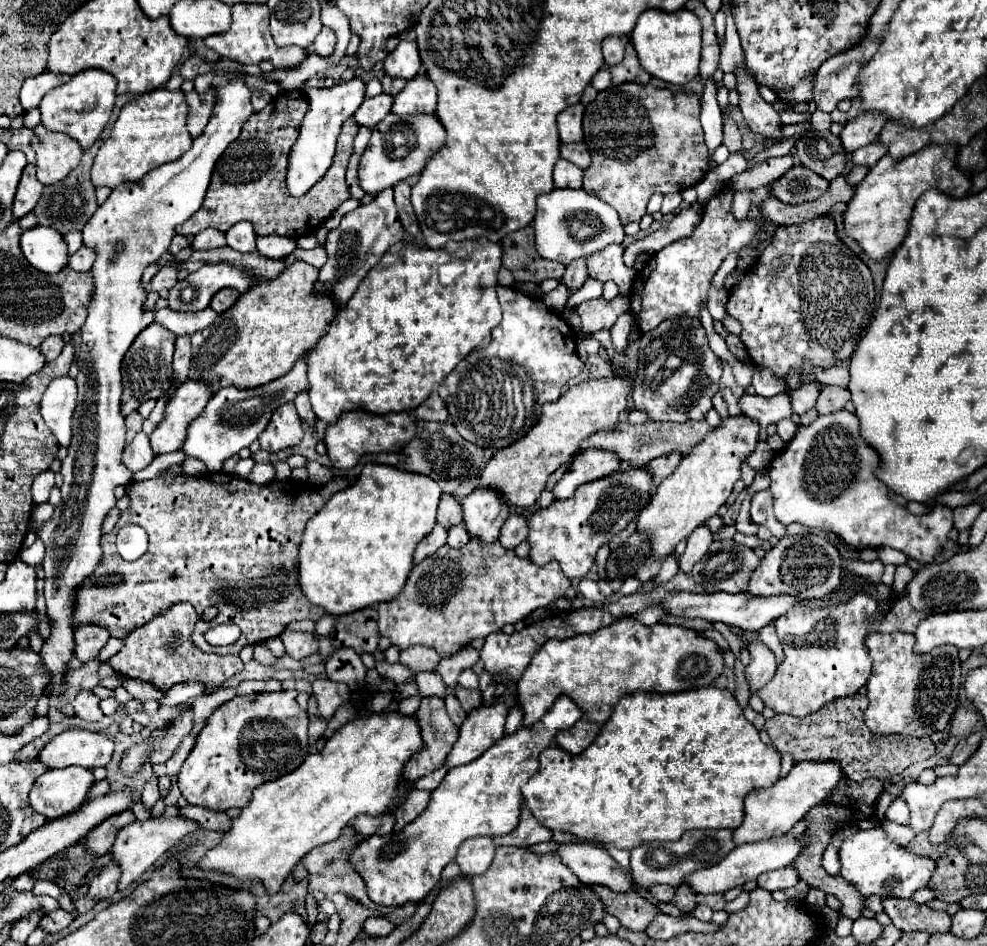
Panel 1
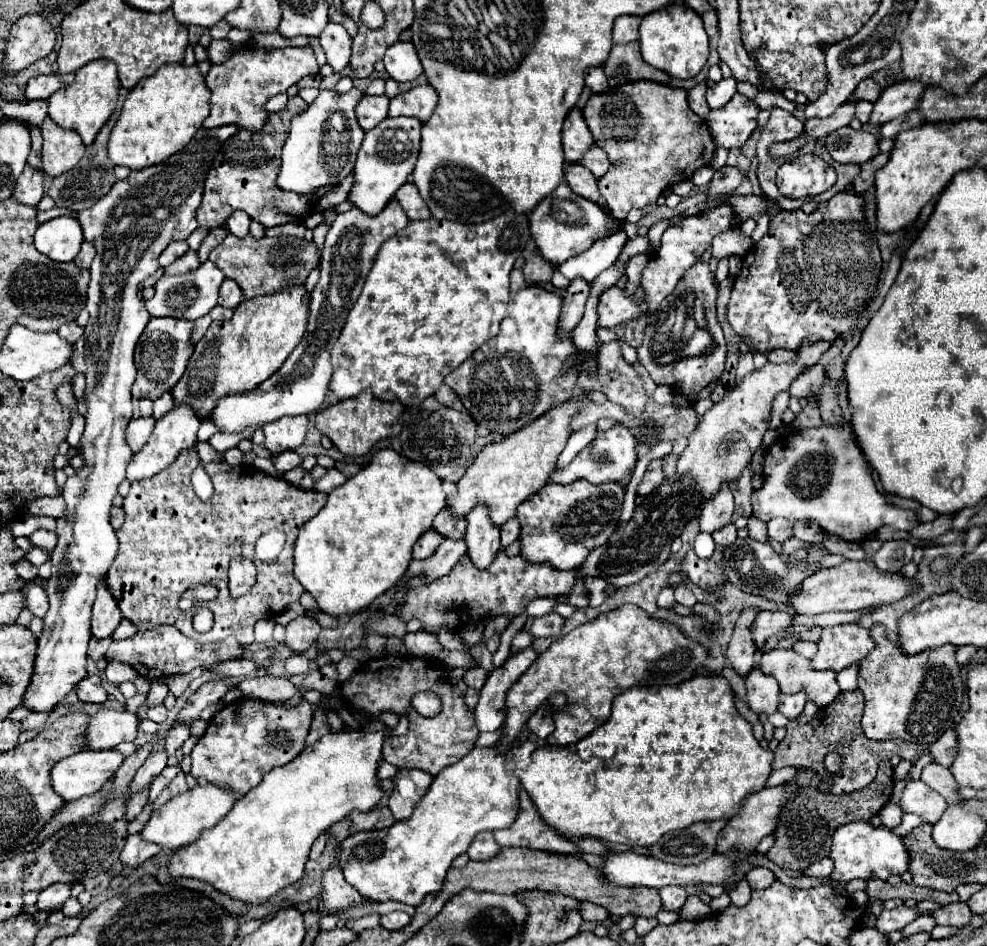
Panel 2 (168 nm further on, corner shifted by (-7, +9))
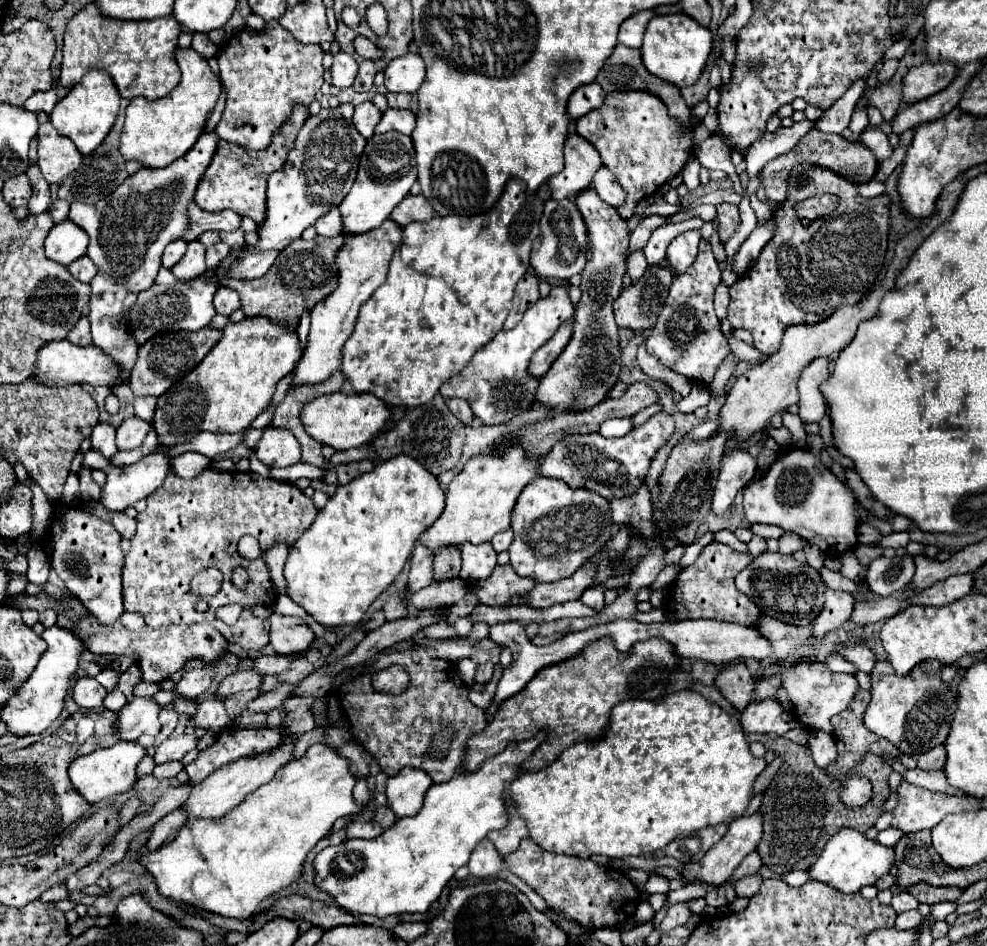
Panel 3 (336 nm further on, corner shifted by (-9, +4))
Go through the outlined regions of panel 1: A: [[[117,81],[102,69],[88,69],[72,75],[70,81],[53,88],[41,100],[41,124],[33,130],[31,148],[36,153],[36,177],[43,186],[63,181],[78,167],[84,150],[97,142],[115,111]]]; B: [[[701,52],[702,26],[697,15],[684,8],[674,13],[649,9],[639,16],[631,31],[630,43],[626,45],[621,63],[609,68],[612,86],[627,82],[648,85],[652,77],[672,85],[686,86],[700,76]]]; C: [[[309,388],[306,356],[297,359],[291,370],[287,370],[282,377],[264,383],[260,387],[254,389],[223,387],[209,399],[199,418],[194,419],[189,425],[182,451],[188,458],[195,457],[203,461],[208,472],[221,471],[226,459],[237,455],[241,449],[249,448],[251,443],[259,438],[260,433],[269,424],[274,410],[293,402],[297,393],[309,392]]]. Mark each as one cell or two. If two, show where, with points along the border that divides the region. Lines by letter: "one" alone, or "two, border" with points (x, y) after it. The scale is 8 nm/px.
A: two, border (41, 124), (50, 130), (68, 134), (84, 149)
B: two, border (630, 41), (640, 64), (652, 76)
C: one

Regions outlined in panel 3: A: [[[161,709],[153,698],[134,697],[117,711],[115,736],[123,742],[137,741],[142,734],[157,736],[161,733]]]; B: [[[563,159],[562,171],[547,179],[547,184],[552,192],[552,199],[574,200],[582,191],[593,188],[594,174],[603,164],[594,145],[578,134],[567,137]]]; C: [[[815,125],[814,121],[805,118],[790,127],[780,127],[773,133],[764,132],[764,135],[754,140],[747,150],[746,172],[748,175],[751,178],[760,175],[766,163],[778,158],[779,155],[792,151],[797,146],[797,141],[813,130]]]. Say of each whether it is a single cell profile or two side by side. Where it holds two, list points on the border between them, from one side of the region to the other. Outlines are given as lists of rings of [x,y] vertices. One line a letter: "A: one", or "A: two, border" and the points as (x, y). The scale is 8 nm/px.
A: one
B: one
C: one

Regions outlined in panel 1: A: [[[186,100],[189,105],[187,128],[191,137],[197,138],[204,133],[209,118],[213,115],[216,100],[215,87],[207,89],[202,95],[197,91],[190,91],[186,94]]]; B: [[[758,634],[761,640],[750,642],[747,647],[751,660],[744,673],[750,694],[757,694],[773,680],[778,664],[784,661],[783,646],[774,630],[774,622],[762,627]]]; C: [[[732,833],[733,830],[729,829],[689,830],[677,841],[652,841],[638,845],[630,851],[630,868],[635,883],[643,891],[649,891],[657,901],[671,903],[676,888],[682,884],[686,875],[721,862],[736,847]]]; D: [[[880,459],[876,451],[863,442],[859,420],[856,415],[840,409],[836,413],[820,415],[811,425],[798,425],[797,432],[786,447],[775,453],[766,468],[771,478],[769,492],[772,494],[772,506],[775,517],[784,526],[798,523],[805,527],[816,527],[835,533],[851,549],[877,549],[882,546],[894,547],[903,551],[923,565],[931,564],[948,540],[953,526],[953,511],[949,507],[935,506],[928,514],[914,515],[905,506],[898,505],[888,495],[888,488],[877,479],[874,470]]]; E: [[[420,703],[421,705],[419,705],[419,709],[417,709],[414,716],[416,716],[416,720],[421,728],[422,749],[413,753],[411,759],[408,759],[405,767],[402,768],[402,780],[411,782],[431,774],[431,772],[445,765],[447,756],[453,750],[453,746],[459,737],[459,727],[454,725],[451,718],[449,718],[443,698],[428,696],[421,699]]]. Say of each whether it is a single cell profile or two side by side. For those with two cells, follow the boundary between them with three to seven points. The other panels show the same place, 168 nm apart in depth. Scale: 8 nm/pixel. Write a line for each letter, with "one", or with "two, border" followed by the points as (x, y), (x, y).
A: one
B: two, border (759, 641), (772, 652), (778, 663)
C: two, border (675, 888), (667, 883), (658, 883), (650, 891)
D: one
E: one

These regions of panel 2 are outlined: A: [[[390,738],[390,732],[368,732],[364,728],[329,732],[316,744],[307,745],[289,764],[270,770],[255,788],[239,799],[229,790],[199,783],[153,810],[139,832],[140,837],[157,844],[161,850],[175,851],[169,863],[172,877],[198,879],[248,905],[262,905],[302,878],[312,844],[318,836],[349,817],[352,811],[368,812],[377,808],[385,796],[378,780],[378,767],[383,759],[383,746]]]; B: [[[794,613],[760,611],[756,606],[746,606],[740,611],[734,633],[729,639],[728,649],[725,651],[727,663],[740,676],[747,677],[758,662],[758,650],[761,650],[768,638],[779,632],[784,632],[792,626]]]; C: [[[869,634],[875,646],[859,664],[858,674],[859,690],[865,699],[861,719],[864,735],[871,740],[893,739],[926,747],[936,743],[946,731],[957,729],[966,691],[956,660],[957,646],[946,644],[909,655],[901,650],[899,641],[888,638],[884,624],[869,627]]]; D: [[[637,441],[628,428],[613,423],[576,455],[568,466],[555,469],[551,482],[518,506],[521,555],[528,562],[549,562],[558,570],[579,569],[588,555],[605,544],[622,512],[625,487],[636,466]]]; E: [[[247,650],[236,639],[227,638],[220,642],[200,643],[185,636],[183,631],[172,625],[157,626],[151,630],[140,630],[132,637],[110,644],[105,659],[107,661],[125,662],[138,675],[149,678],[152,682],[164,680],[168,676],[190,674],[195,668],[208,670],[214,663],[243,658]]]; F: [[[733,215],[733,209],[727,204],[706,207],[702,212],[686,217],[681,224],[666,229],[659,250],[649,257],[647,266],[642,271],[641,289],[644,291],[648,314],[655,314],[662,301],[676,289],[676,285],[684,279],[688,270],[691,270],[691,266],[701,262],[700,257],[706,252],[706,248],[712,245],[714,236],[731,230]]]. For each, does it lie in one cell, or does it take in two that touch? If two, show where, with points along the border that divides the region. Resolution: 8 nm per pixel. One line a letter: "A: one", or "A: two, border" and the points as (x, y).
A: two, border (237, 799), (223, 818), (206, 829), (190, 844), (179, 847), (175, 851)
B: two, border (760, 611), (753, 619), (751, 628), (752, 642), (758, 649)
C: one
D: two, border (551, 482), (566, 484), (582, 478), (592, 483), (616, 481), (624, 487)
E: one
F: one

